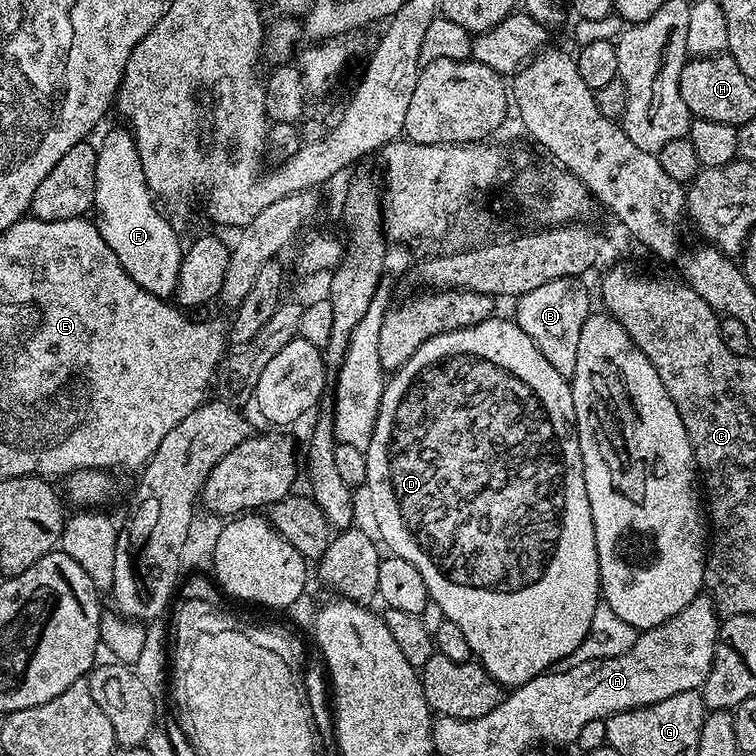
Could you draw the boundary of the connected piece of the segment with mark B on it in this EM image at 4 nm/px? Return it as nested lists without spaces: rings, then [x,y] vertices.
[[[572,278],[555,280],[546,282],[546,286],[538,286],[538,290],[530,290],[530,294],[522,294],[515,304],[516,325],[531,338],[551,365],[565,369],[568,364],[566,352],[575,353],[582,322],[590,314],[587,290]]]

